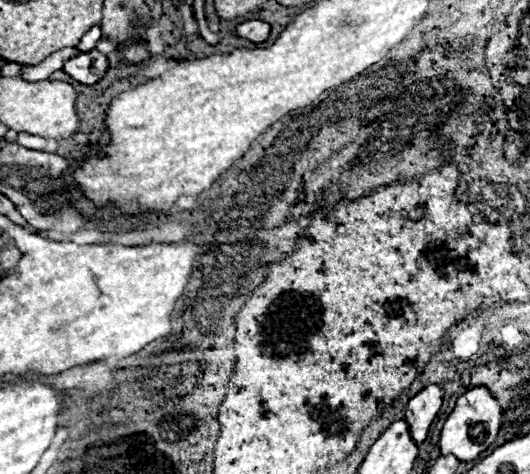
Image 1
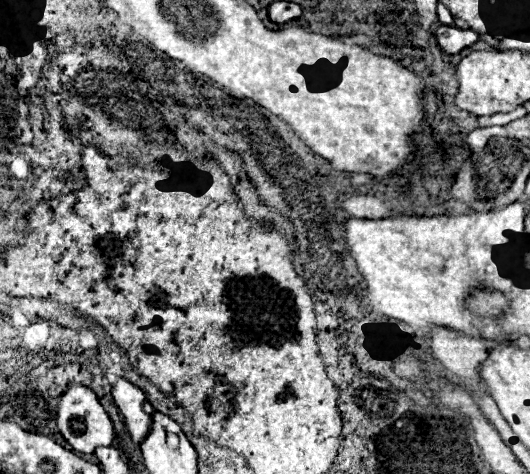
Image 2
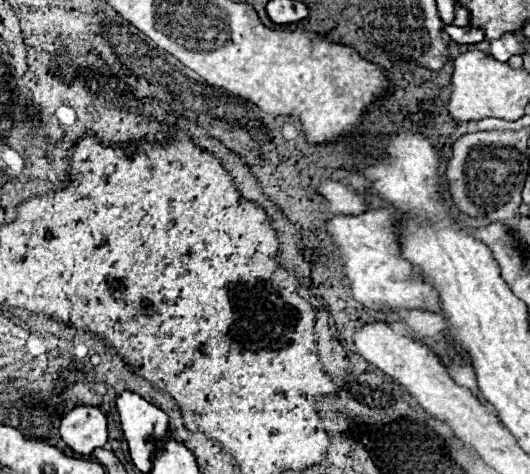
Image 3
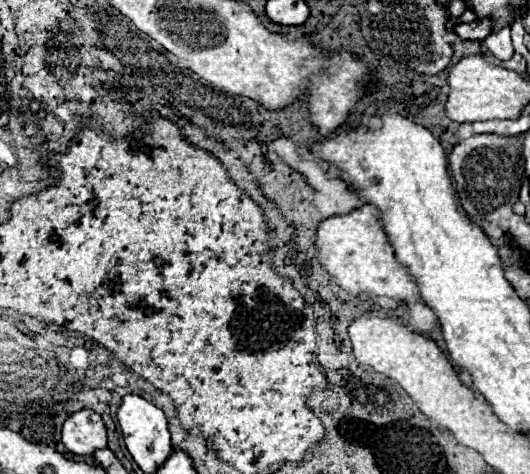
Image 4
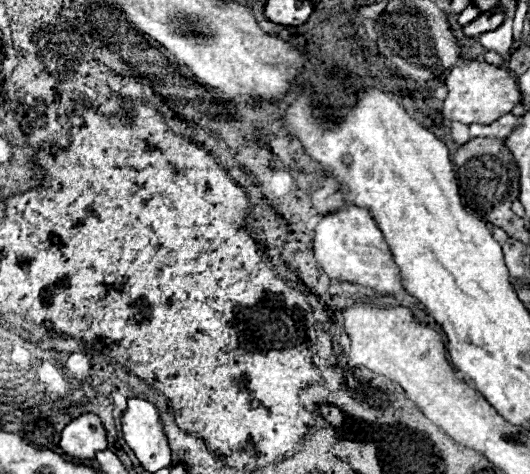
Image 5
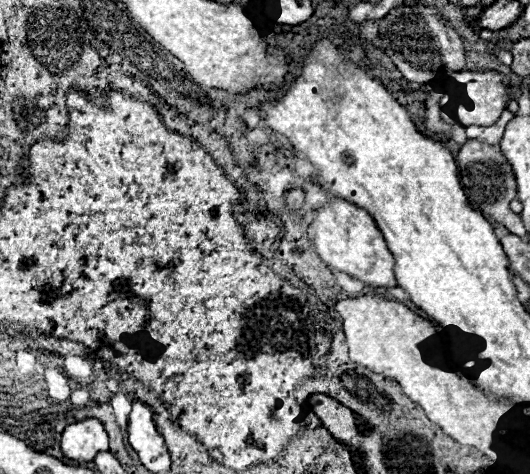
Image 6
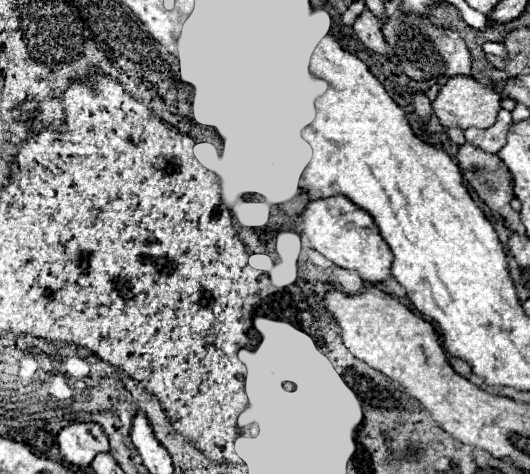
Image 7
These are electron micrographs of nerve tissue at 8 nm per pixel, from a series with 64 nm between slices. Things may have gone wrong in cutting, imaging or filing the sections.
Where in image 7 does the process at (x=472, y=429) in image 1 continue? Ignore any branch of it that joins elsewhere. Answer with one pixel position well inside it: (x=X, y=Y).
(x=79, y=444)

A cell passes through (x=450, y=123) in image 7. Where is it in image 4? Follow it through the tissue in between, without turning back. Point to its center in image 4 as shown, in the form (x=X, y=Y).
(x=481, y=91)

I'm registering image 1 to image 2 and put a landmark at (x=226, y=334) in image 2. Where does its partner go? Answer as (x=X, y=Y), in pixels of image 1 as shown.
(x=324, y=349)

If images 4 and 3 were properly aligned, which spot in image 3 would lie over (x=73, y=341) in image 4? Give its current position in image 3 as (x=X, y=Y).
(x=73, y=341)

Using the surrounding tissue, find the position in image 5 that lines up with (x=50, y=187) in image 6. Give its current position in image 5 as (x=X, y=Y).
(x=50, y=187)

